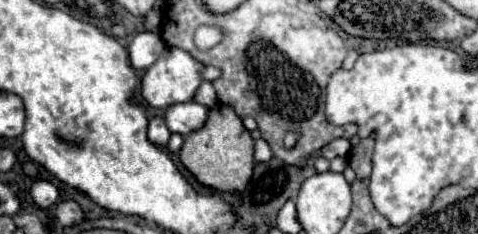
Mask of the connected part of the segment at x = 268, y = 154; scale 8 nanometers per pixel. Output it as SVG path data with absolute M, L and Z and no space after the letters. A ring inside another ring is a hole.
M259 138L257 142L255 142L255 160L257 162L267 162L267 160L271 160L275 154L271 152L271 146L263 140L263 138Z

